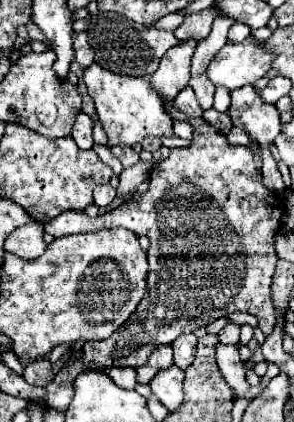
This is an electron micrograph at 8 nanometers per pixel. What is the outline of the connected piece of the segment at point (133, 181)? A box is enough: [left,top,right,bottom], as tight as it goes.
[117,162,151,196]

